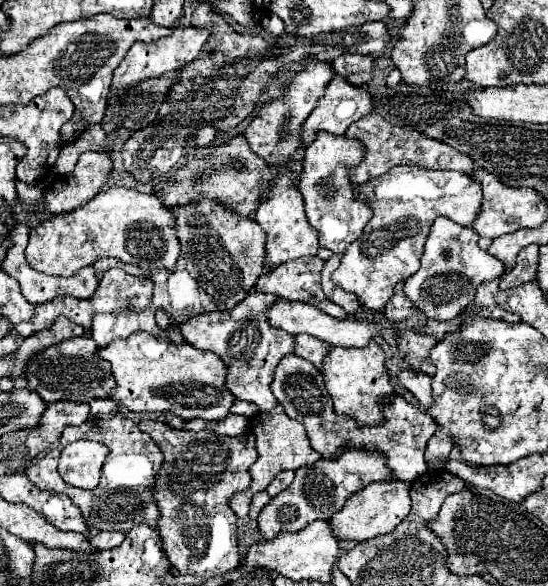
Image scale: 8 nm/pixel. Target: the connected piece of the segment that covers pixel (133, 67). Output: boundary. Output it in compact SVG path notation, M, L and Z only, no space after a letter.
M177 26L173 30L171 36L161 38L153 44L145 44L145 42L135 42L135 46L127 52L127 56L123 58L123 62L119 64L119 68L115 70L113 76L113 90L125 90L137 82L143 82L147 78L153 76L161 76L161 74L173 74L175 70L183 68L185 64L193 62L199 58L207 38L211 36L209 28L195 28L195 26Z

